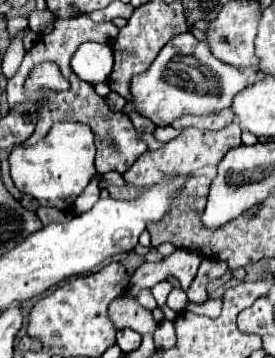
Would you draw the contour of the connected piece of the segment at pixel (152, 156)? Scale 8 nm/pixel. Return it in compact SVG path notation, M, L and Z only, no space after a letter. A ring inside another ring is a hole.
M236 122L224 126L222 130L202 130L202 128L182 128L180 134L166 142L162 148L158 150L148 150L144 152L130 170L124 172L124 180L128 184L140 186L140 188L148 188L150 184L156 184L164 172L194 172L206 164L218 164L228 150L240 146L240 128Z

